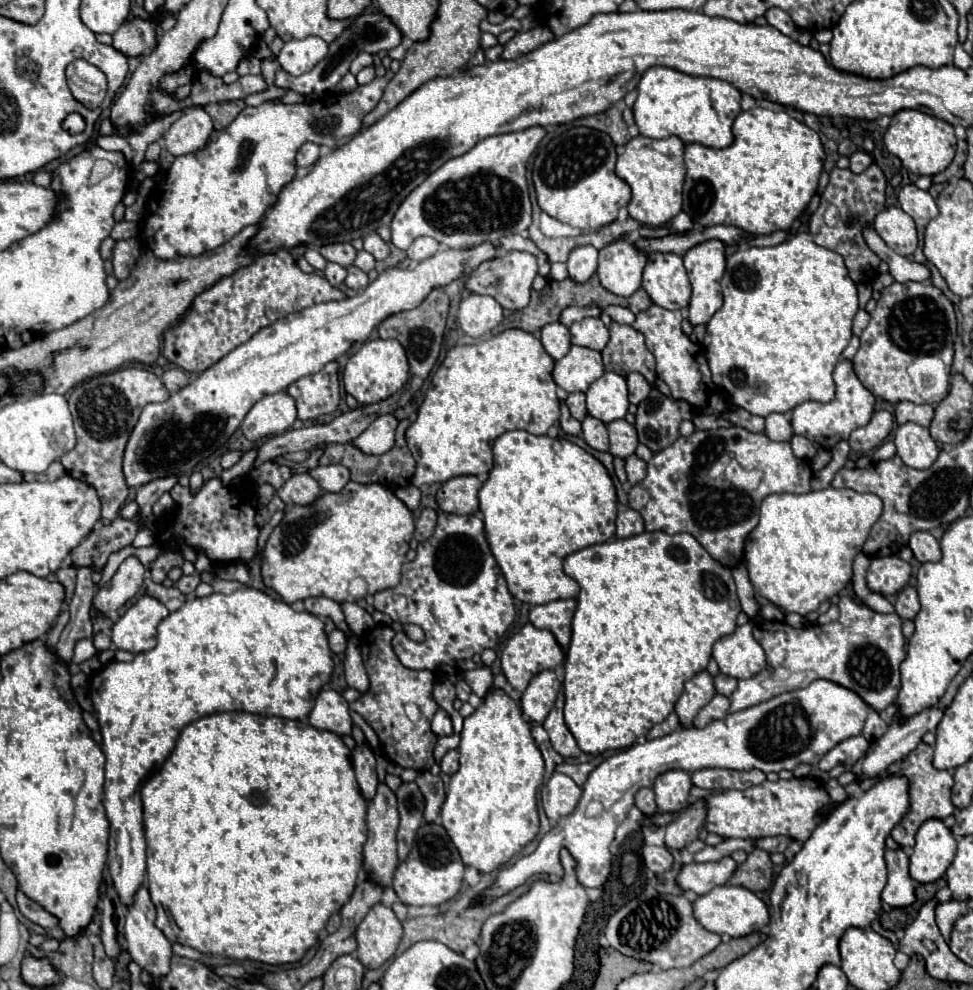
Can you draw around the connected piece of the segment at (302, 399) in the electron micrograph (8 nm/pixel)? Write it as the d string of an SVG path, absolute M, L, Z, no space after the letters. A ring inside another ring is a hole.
M329 362L321 372L299 378L287 392L297 402L299 420L315 420L323 414L331 414L339 406L339 378L337 362Z

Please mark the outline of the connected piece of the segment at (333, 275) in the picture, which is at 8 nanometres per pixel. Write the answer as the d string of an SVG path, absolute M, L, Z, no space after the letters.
M327 262L325 278L329 280L329 284L331 284L331 286L341 286L341 284L343 284L343 280L345 280L345 276L347 276L347 272L345 272L345 268L343 268L343 266Z

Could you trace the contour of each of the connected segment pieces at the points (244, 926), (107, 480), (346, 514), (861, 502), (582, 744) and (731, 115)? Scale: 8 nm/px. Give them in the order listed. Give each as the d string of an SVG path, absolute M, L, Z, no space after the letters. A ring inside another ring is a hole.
M247 712L203 716L181 730L171 756L155 774L145 780L141 788L141 800L147 843L147 884L157 912L155 926L171 942L181 942L185 946L197 948L199 952L223 954L235 960L257 960L275 966L298 963L317 942L319 932L325 928L329 916L339 912L355 890L357 874L363 866L363 844L367 840L367 802L361 796L359 784L355 780L351 750L333 732L317 730L311 724L297 720L275 716L265 718Z
M123 368L117 372L95 376L79 384L71 392L69 410L75 422L77 446L61 456L61 464L65 466L67 474L91 484L97 490L103 520L115 520L119 516L121 506L127 500L129 490L125 486L121 462L125 444L131 436L133 426L139 420L141 410L151 402L163 402L167 398L169 392L161 384L161 380L153 372L139 368Z
M349 482L341 492L325 492L309 506L289 506L281 524L271 532L263 558L261 558L261 576L267 588L273 588L283 602L293 604L311 596L327 596L335 602L357 600L349 594L349 584L355 578L367 582L367 592L375 594L399 584L401 566L409 550L409 540L413 538L415 524L411 510L387 488L381 484L357 484Z
M825 488L825 490L811 490L807 494L769 494L763 504L761 504L761 520L759 524L755 526L755 530L749 534L747 542L745 542L745 568L749 572L749 580L755 588L755 594L769 600L771 604L779 606L783 612L797 612L801 616L817 610L821 606L821 602L827 602L831 600L839 590L843 590L849 580L851 580L851 564L853 564L853 558L861 552L869 532L871 532L871 526L877 522L877 518L881 516L881 500L875 496L875 494L859 494L855 490L849 490L849 488Z
M641 532L629 538L611 538L601 544L593 544L587 548L581 548L573 554L569 554L563 560L565 574L571 576L581 592L577 596L577 610L573 616L573 632L571 632L571 644L565 660L565 680L563 680L563 690L565 690L565 724L571 730L571 734L577 740L577 746L587 752L587 754L601 754L605 750L623 750L637 740L641 740L655 724L663 722L671 712L679 696L683 694L683 684L691 676L703 672L711 660L711 648L713 644L735 632L735 620L741 612L739 598L735 594L735 580L731 576L731 570L713 560L707 550L691 536L691 534L665 534L665 532Z
M653 66L643 74L637 92L633 116L641 136L653 140L677 136L685 144L697 142L709 148L727 148L733 142L731 124L741 112L741 92L733 84L719 78L691 76L667 66Z

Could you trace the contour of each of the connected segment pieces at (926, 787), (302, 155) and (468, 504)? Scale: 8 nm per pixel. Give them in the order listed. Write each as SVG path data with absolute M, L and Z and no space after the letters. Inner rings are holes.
M919 744L915 752L905 756L901 762L895 762L887 768L887 774L905 774L909 778L909 792L911 792L911 810L909 814L893 828L891 836L899 846L915 846L915 832L919 826L931 818L945 820L947 816L953 814L955 806L951 802L951 786L953 786L953 776L947 770L937 770L931 764L933 760L933 748L927 744Z
M307 142L301 146L297 154L297 166L311 166L315 164L315 160L319 160L319 156L321 156L321 146Z
M457 476L447 480L437 492L437 504L451 514L475 514L479 510L477 492L481 482L475 476Z

